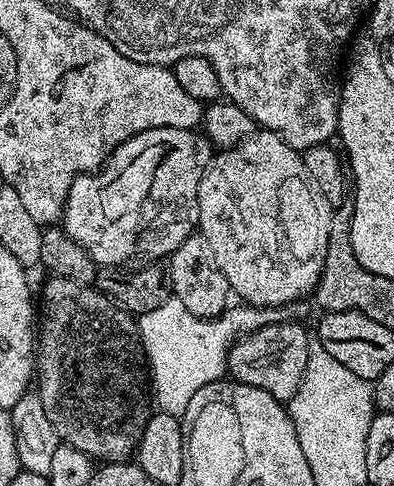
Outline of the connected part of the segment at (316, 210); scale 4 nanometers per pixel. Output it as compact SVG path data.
M256 130L255 134L249 136L243 143L230 149L220 150L207 164L207 172L201 177L198 230L205 237L205 241L209 241L209 249L213 249L213 257L221 273L225 273L225 281L229 281L232 292L236 296L239 294L244 304L253 307L284 307L287 303L306 300L314 292L321 277L321 269L325 265L325 249L329 245L332 214L333 205L323 196L321 189L317 189L313 177L309 177L309 169L305 169L302 154L271 131Z

